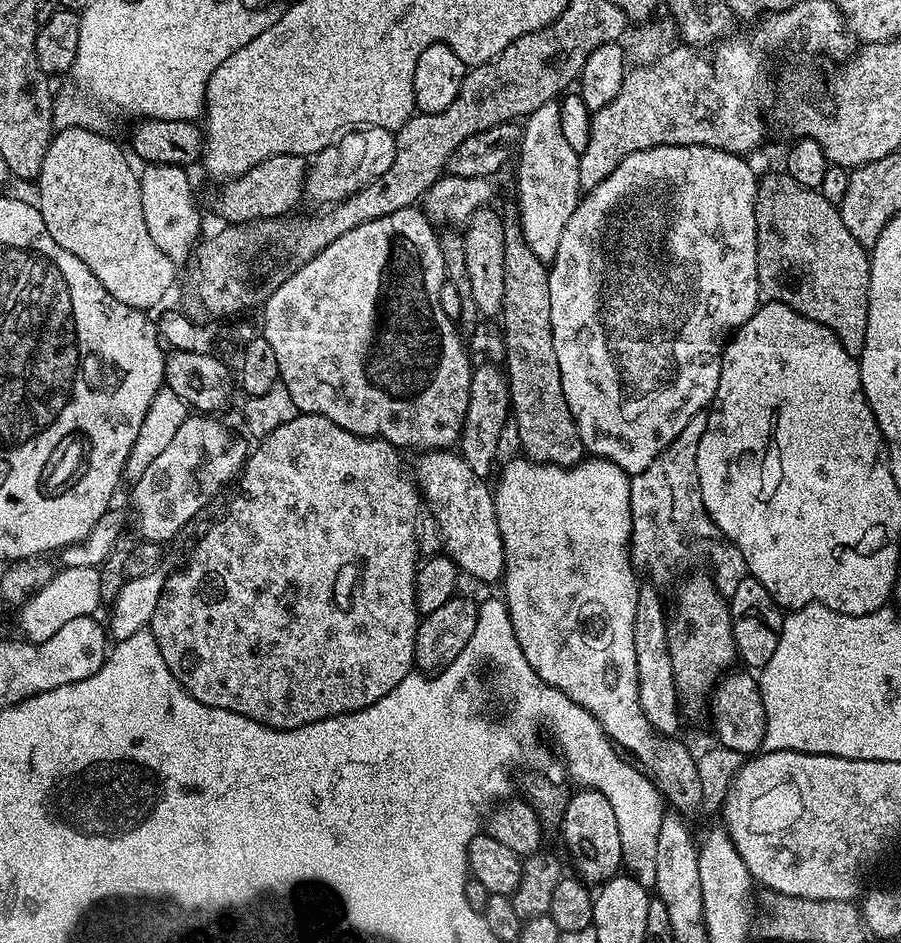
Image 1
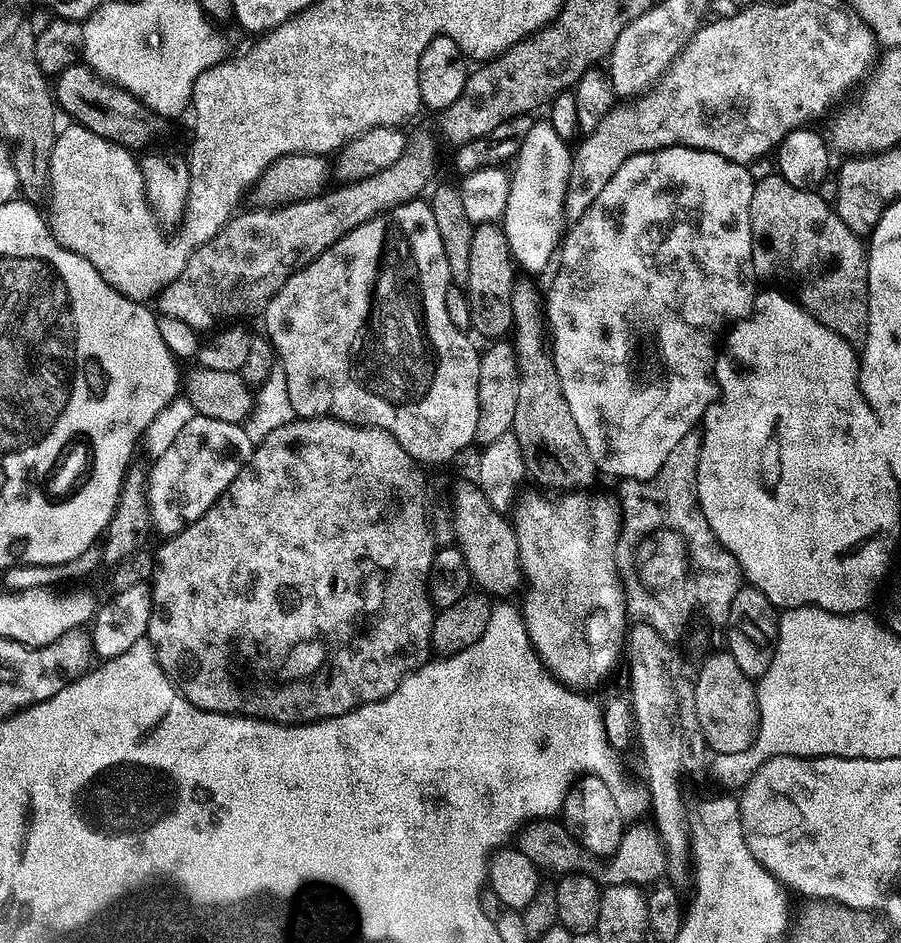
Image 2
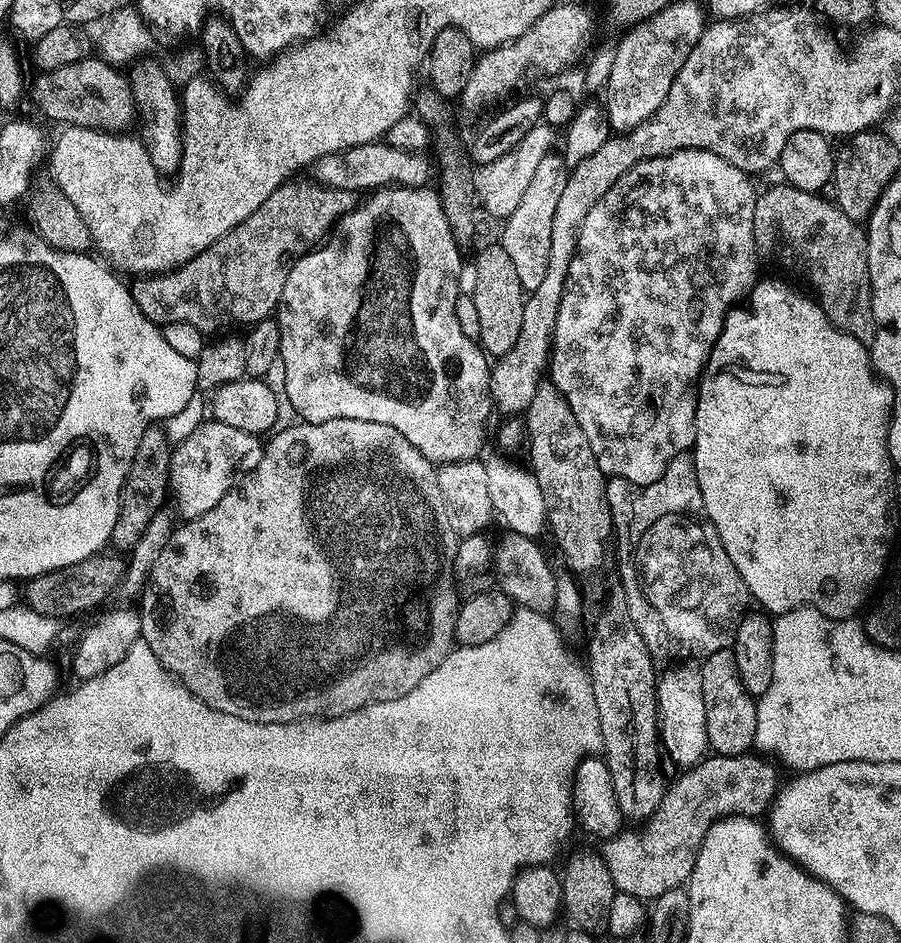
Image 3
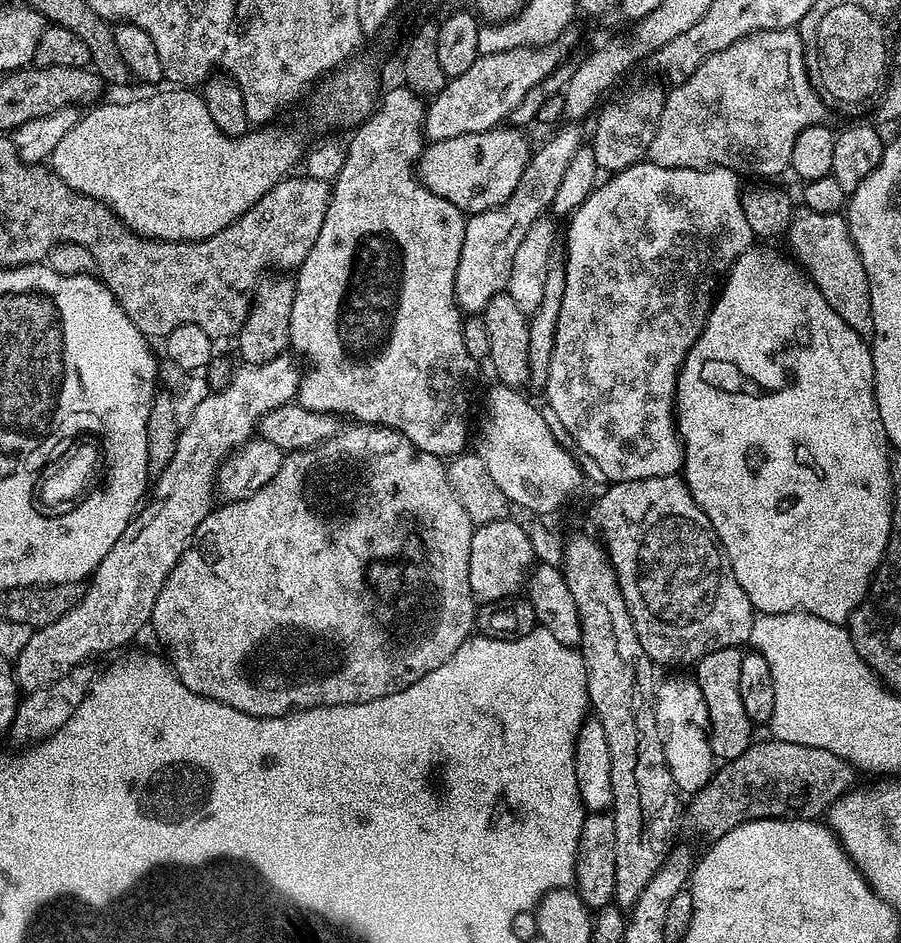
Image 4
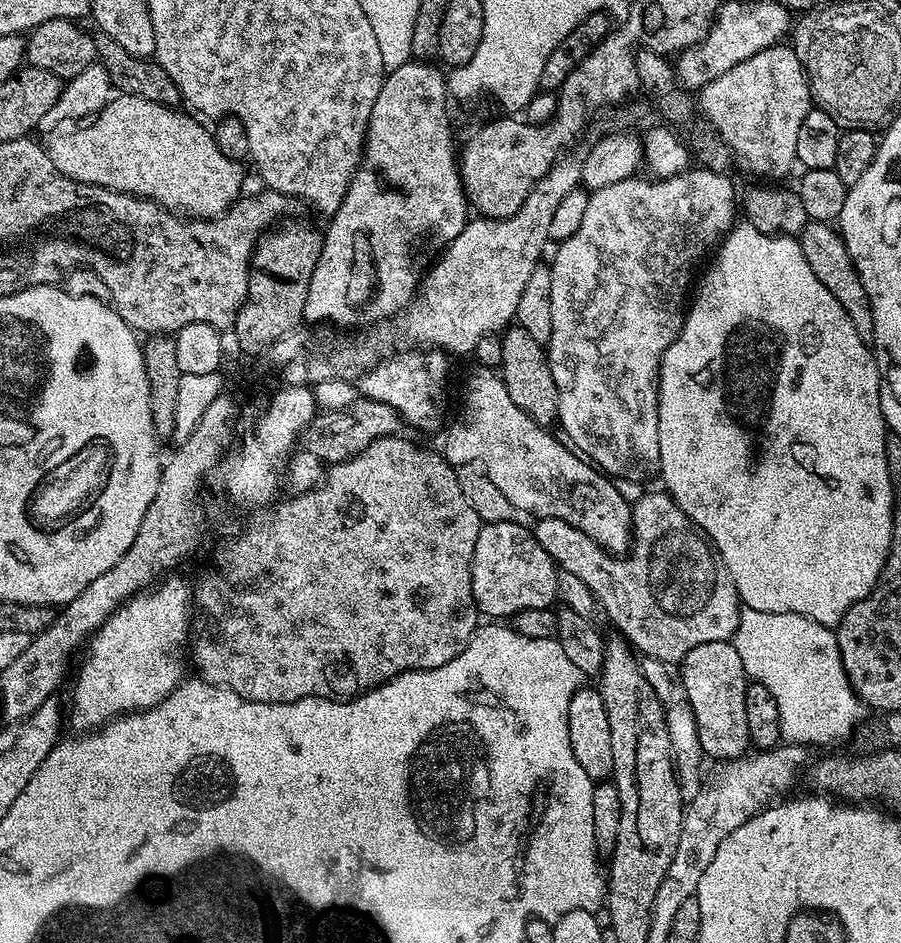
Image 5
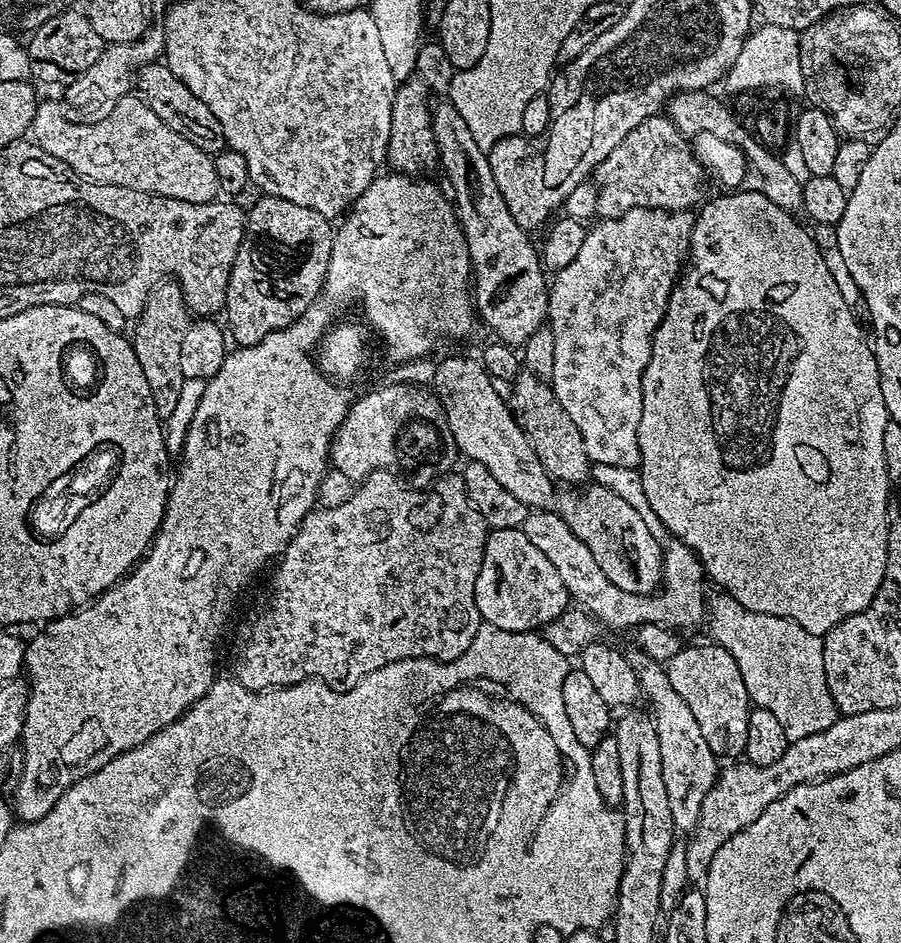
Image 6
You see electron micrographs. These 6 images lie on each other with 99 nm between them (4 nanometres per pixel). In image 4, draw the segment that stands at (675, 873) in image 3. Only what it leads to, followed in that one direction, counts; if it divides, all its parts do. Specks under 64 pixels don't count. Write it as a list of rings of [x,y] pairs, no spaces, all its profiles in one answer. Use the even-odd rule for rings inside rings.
[[[757,739],[738,758],[721,763],[708,784],[691,793],[688,816],[694,831],[713,841],[747,820],[816,820],[857,783],[857,769],[828,750],[767,739]]]

